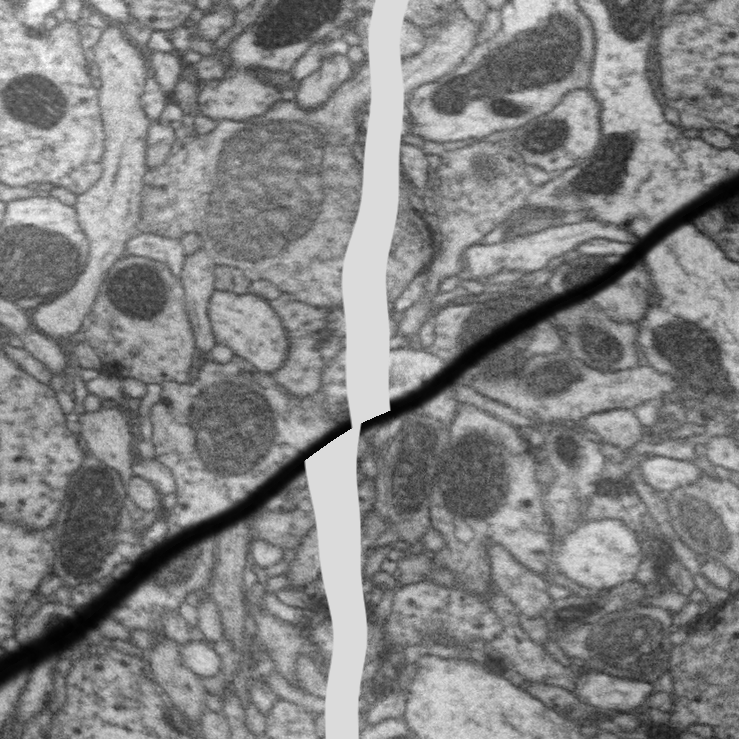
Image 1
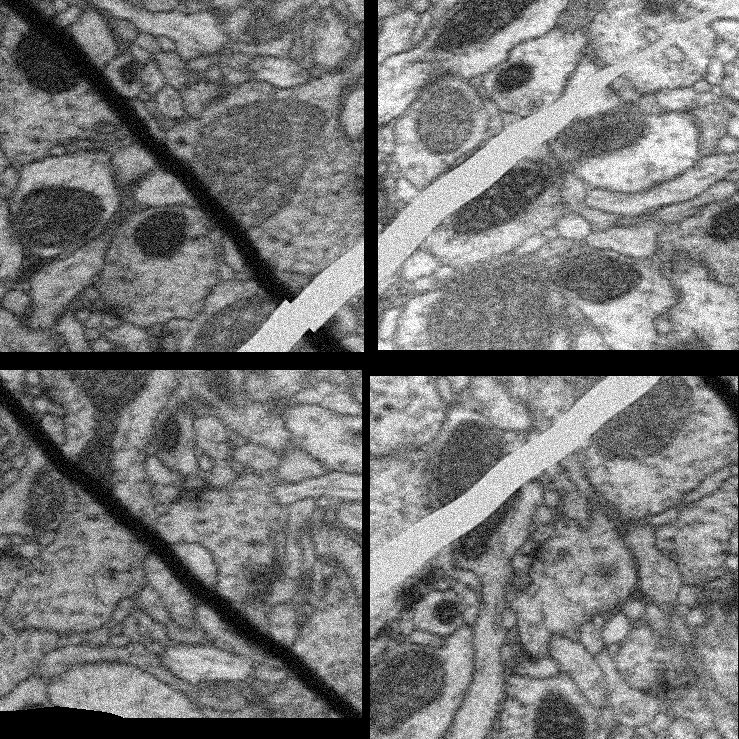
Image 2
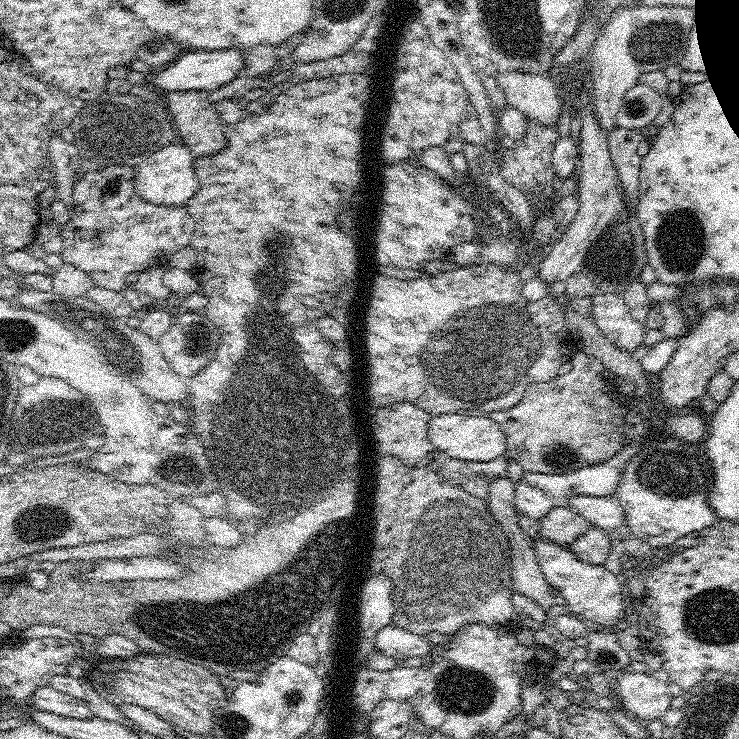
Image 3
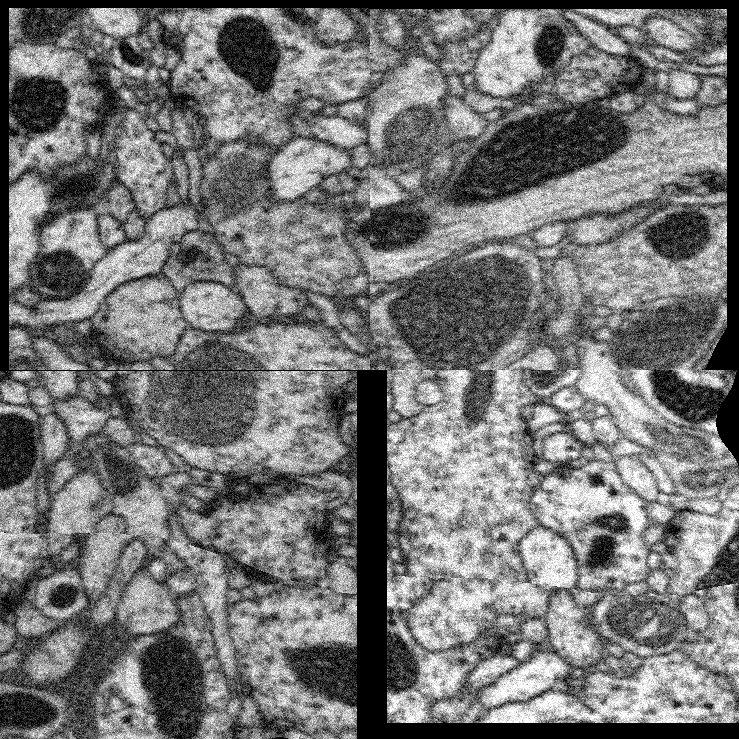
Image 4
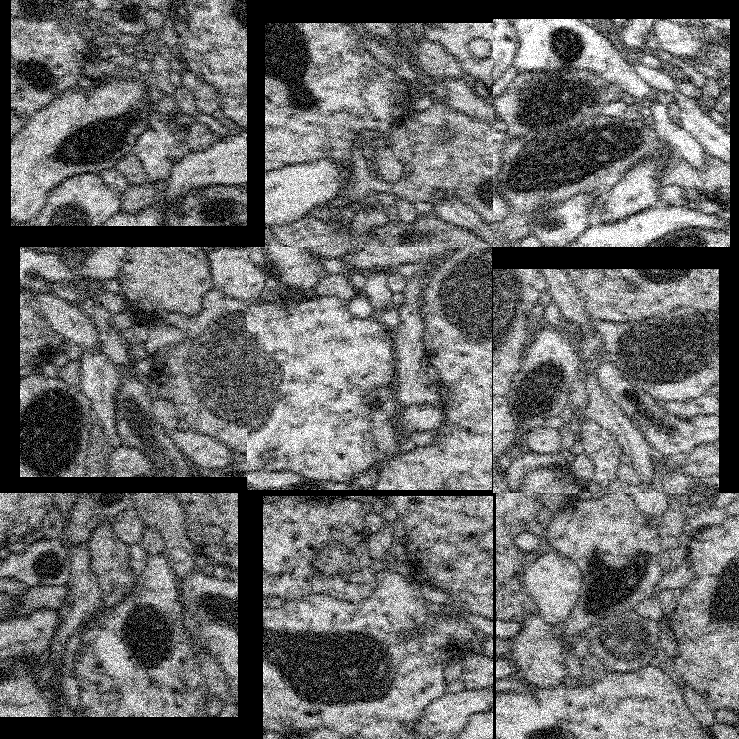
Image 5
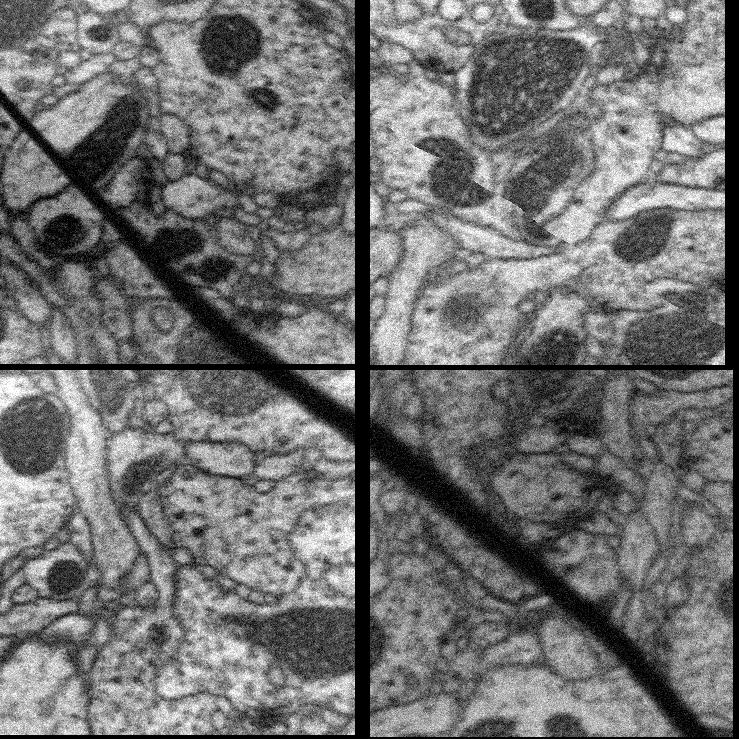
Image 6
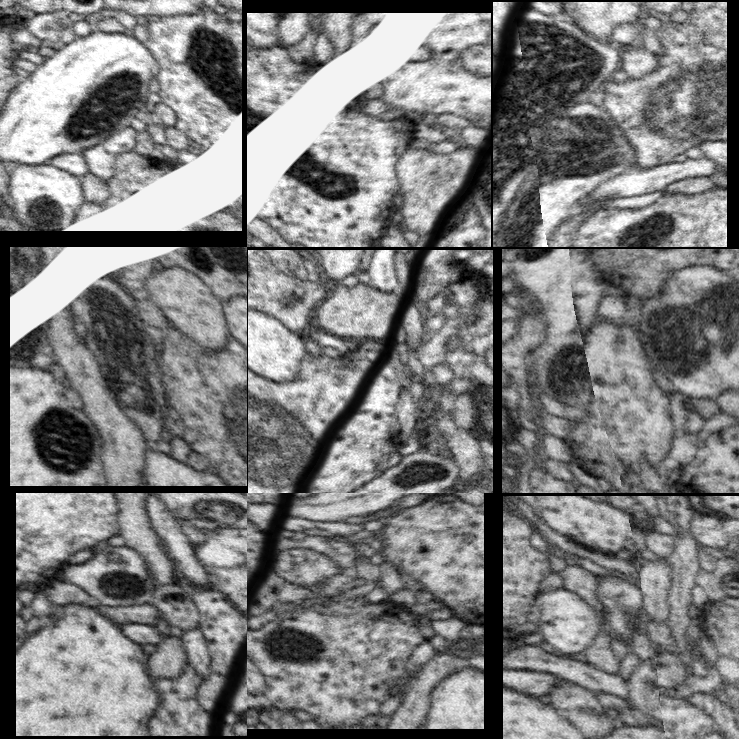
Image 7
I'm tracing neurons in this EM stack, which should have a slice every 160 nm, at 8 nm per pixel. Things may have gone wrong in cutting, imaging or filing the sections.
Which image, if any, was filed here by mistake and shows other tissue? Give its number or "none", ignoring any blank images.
none

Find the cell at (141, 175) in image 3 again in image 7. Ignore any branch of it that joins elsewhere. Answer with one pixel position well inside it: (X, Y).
(570, 622)

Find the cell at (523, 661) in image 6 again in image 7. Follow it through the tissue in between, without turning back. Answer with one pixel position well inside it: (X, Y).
(529, 683)

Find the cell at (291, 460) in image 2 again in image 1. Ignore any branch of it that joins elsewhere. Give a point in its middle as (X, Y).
(722, 451)

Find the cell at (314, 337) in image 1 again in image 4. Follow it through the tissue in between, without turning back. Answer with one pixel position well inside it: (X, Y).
(265, 296)

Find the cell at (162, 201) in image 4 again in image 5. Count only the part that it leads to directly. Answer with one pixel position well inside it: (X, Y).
(165, 141)

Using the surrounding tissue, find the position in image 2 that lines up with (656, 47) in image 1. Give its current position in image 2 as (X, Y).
(617, 8)

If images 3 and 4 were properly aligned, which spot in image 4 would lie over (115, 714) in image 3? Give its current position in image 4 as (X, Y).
(640, 40)

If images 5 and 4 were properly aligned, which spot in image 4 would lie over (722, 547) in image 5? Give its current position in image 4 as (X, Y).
(702, 533)

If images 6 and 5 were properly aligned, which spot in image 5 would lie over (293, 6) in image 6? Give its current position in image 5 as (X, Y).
(347, 33)

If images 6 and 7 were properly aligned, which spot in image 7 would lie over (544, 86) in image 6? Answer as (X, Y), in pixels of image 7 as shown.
(562, 82)

